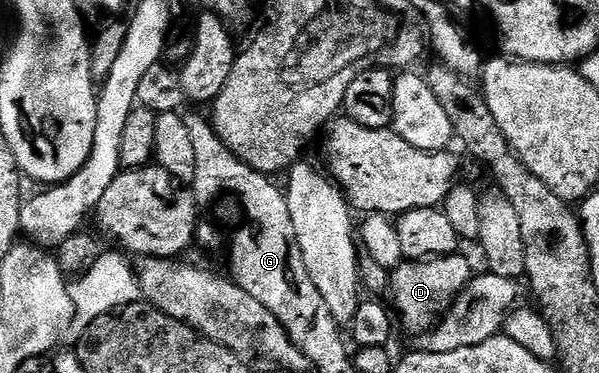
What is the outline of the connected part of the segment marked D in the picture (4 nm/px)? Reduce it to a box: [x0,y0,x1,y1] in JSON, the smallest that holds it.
[390,253,474,337]

